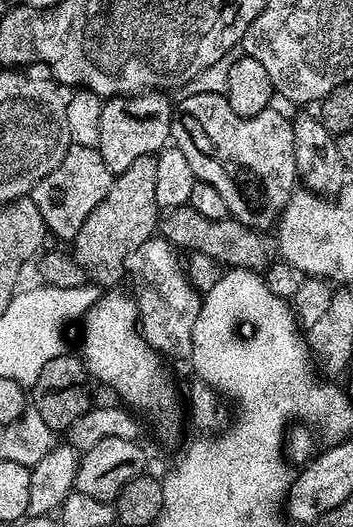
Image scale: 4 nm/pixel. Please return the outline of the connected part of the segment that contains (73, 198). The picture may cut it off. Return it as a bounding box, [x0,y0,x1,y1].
[28,145,115,241]

